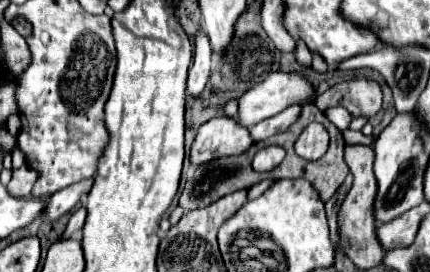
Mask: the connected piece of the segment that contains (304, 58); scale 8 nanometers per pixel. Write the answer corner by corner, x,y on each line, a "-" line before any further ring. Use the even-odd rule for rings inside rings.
297,43
297,51
295,51
295,57
297,57
297,63
301,65
301,67
305,67
305,69
309,69
311,67
311,53
309,53
309,49
305,47
305,43

